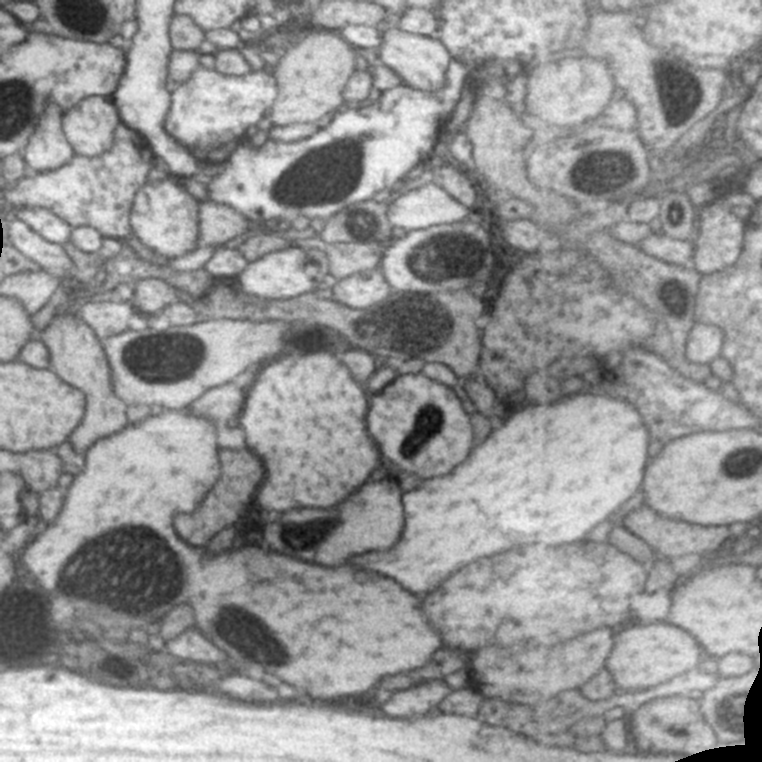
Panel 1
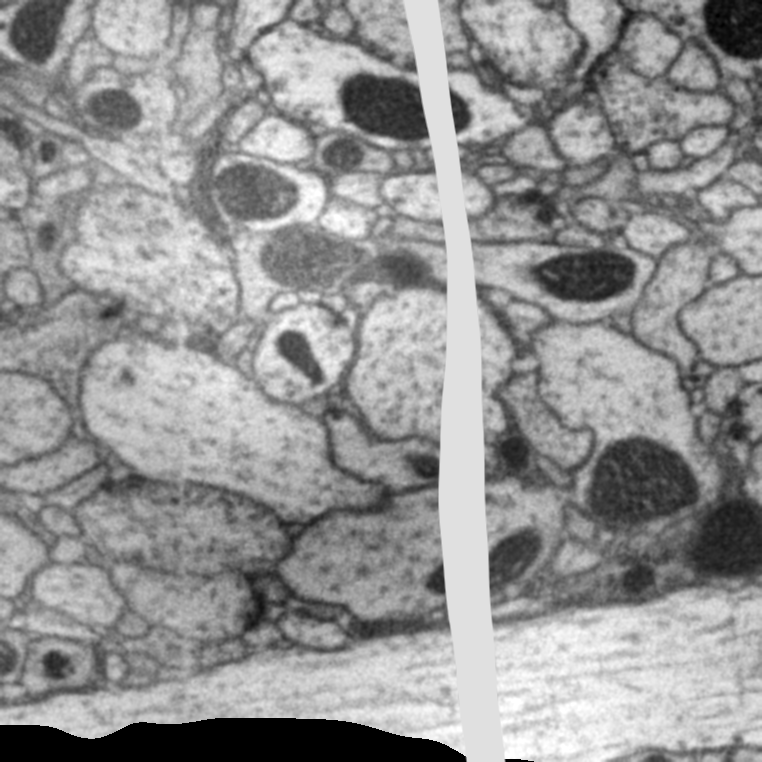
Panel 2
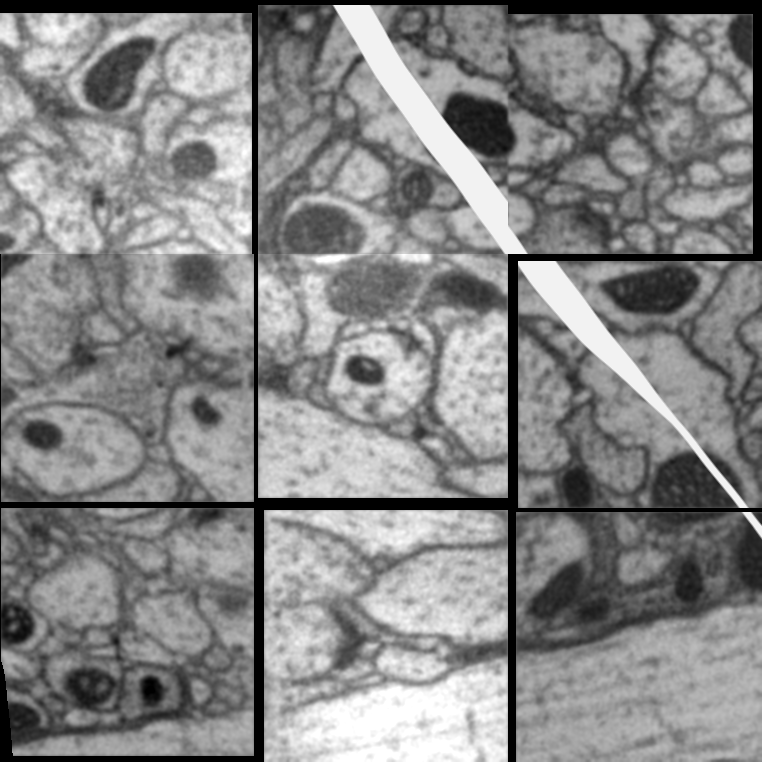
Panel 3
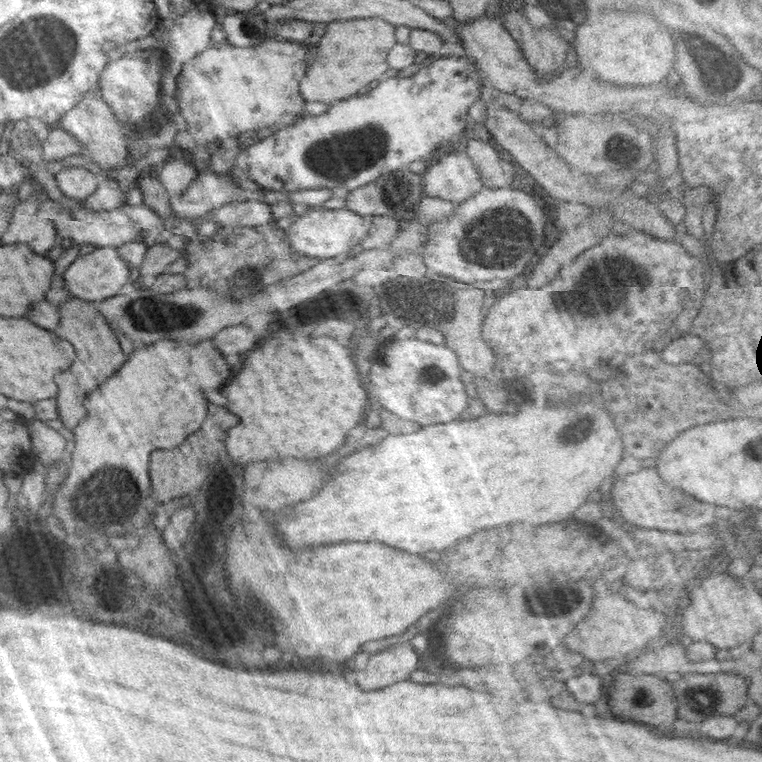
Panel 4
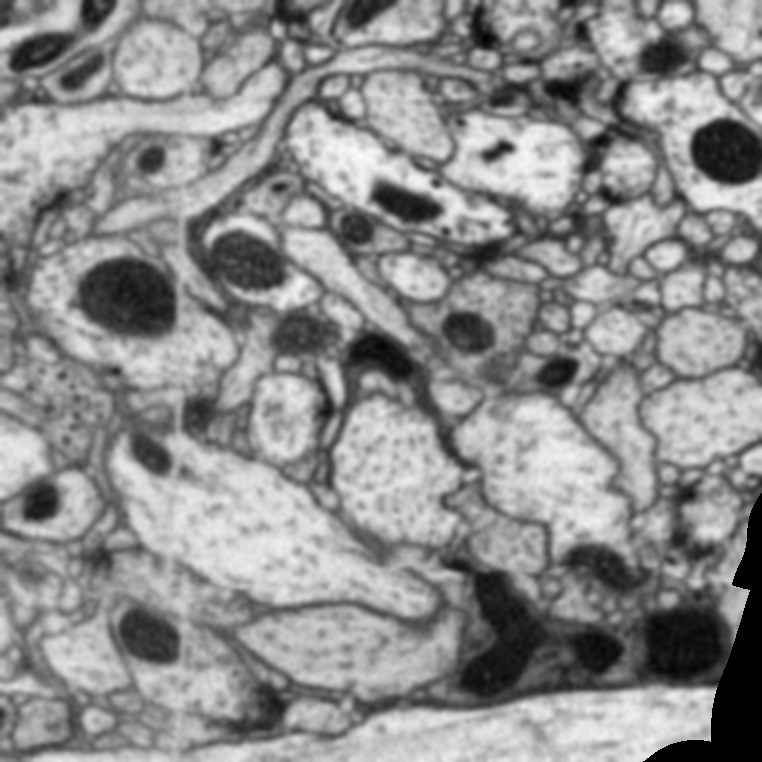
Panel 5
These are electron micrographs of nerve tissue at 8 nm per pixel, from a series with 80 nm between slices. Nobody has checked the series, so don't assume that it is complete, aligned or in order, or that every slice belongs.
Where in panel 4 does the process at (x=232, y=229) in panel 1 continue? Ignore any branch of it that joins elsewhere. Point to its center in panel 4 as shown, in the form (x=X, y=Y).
(x=206, y=193)

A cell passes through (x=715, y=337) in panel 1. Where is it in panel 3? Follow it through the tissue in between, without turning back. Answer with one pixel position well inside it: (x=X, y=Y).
(x=98, y=326)

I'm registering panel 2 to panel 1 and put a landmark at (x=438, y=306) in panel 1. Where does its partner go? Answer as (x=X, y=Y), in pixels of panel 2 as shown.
(x=275, y=238)

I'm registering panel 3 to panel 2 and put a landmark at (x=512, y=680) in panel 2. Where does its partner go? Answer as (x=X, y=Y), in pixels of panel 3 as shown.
(x=573, y=706)

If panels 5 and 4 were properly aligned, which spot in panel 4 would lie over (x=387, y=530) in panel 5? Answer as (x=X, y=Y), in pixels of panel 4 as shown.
(x=293, y=455)

